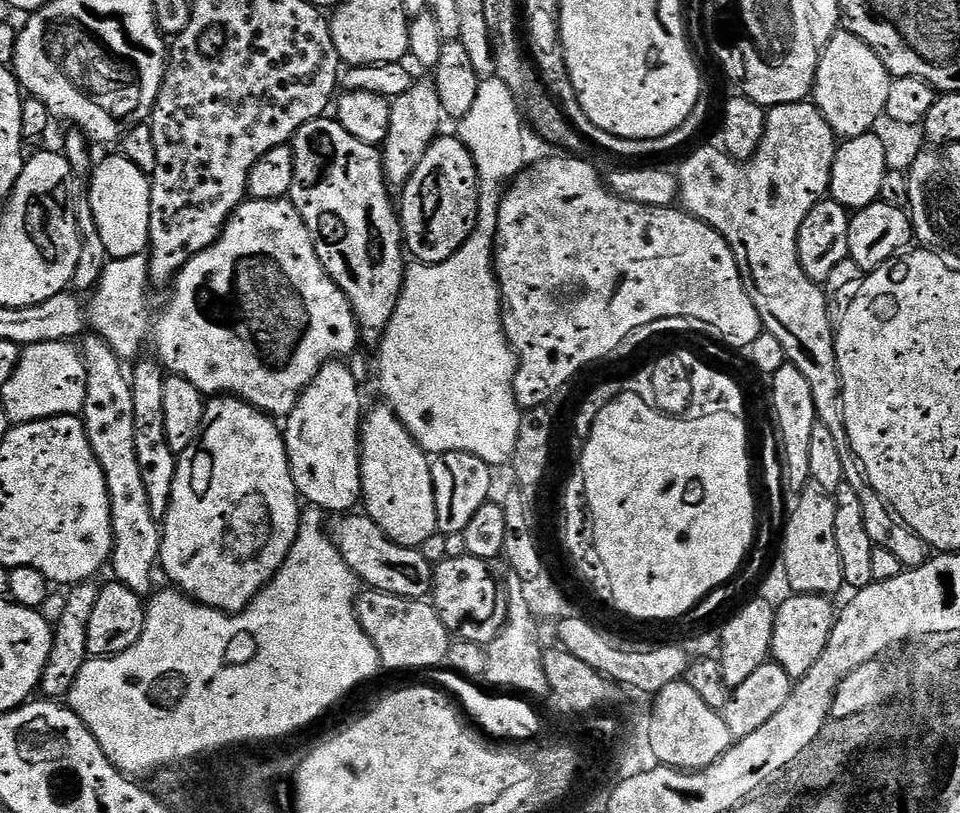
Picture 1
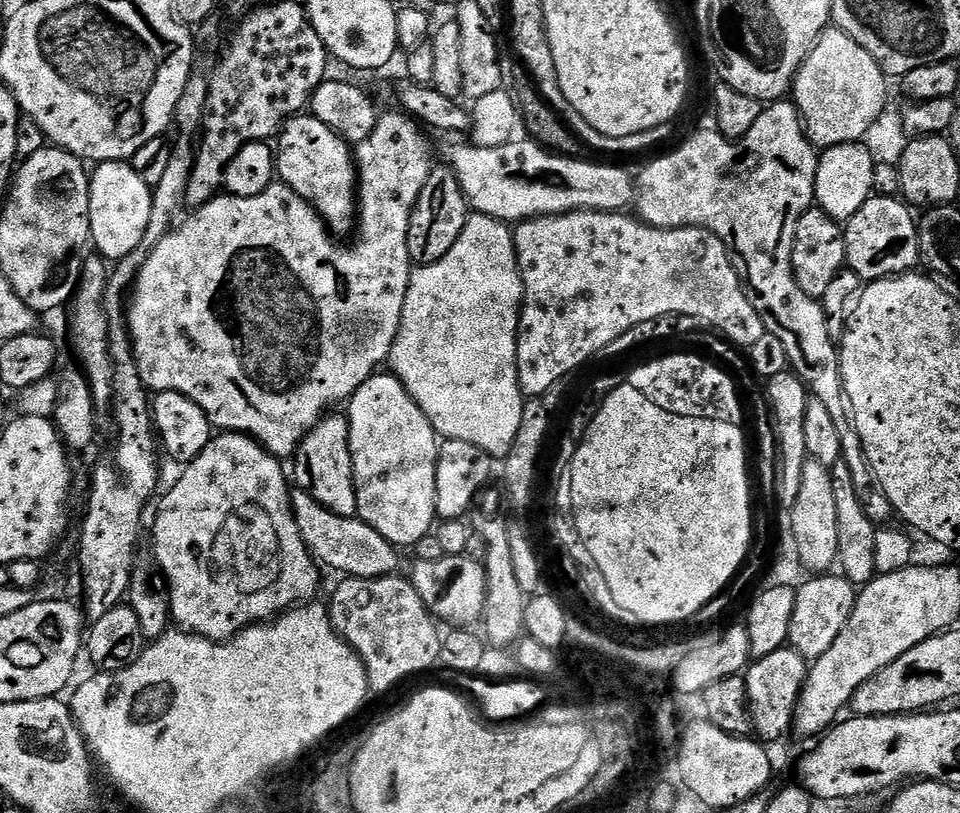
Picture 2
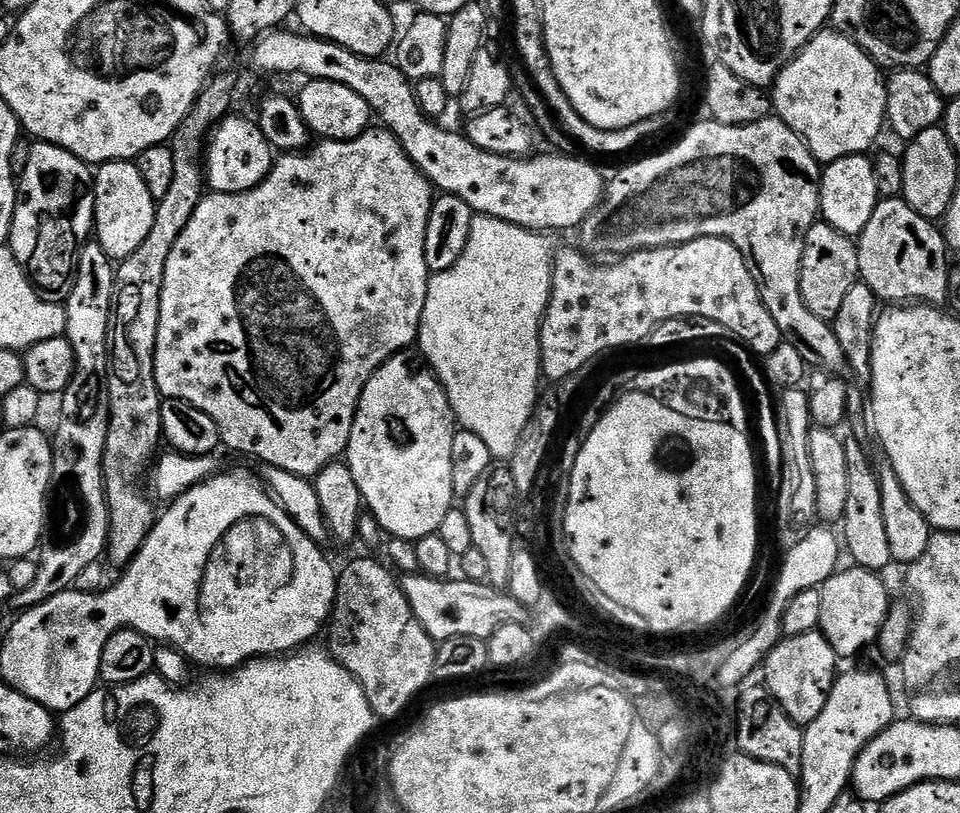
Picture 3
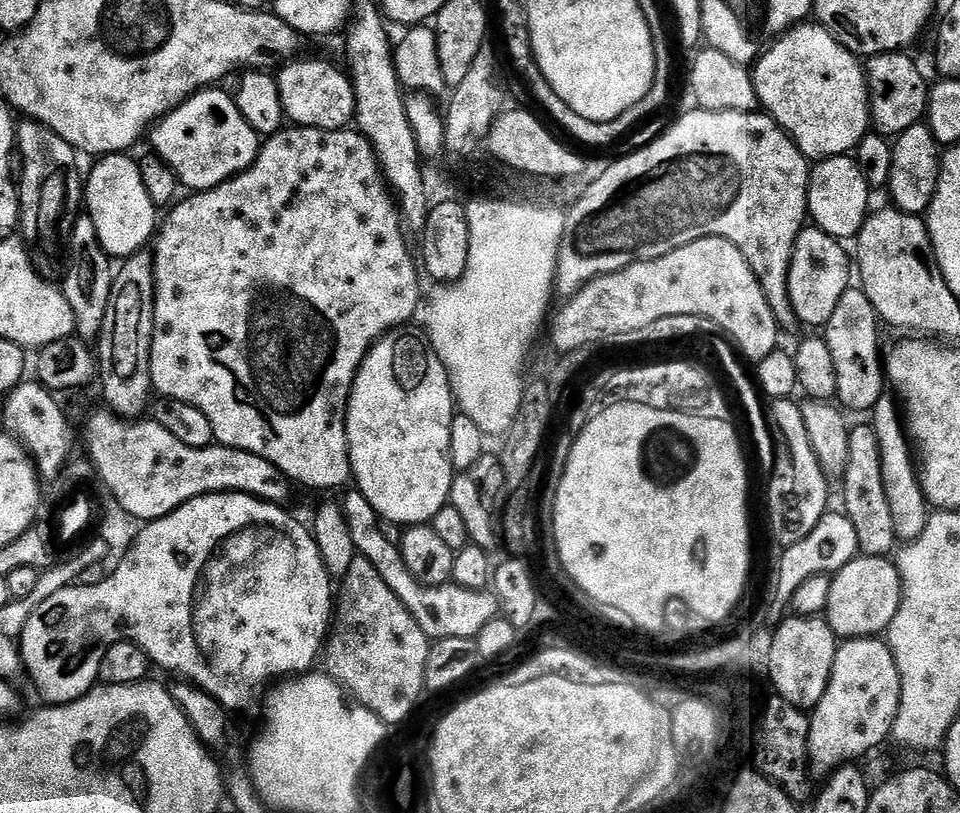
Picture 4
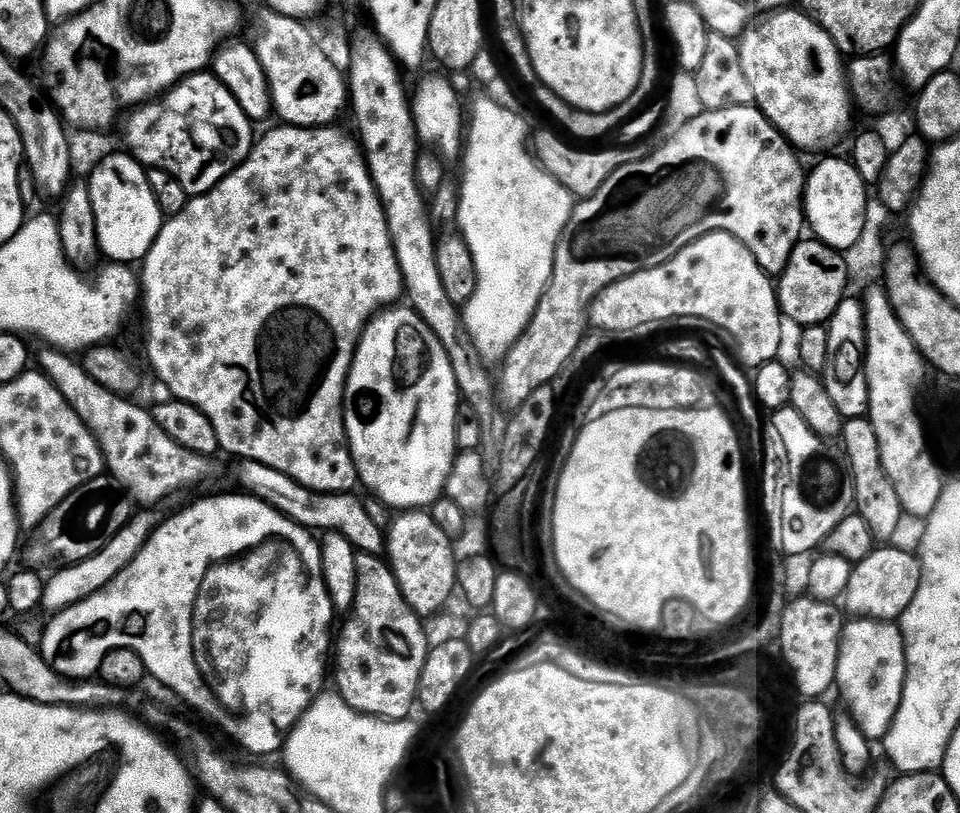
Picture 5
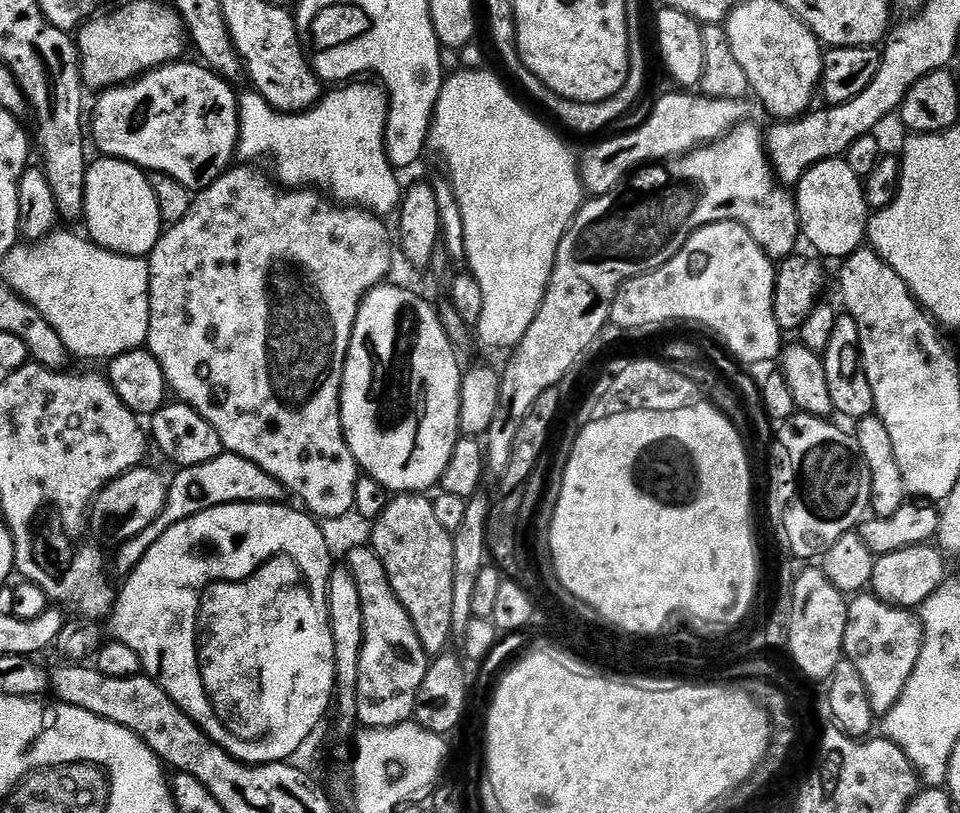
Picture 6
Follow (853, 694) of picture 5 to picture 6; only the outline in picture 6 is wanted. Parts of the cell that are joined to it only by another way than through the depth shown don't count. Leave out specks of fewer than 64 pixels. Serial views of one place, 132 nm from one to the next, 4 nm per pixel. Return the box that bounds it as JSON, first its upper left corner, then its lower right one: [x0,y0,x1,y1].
[844,594,924,718]

